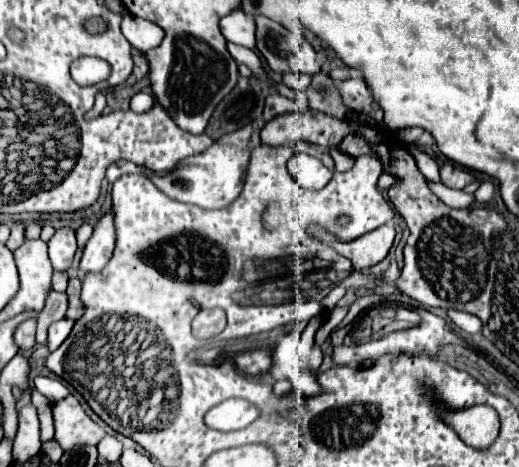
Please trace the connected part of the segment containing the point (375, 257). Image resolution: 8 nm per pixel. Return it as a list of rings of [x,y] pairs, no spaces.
[[[383,225],[375,229],[374,233],[366,233],[366,237],[358,237],[350,243],[334,241],[334,237],[326,235],[320,227],[314,227],[314,235],[318,239],[326,239],[340,255],[348,257],[352,261],[354,269],[366,269],[366,267],[380,263],[388,255],[388,251],[394,243],[396,231],[391,225]]]

